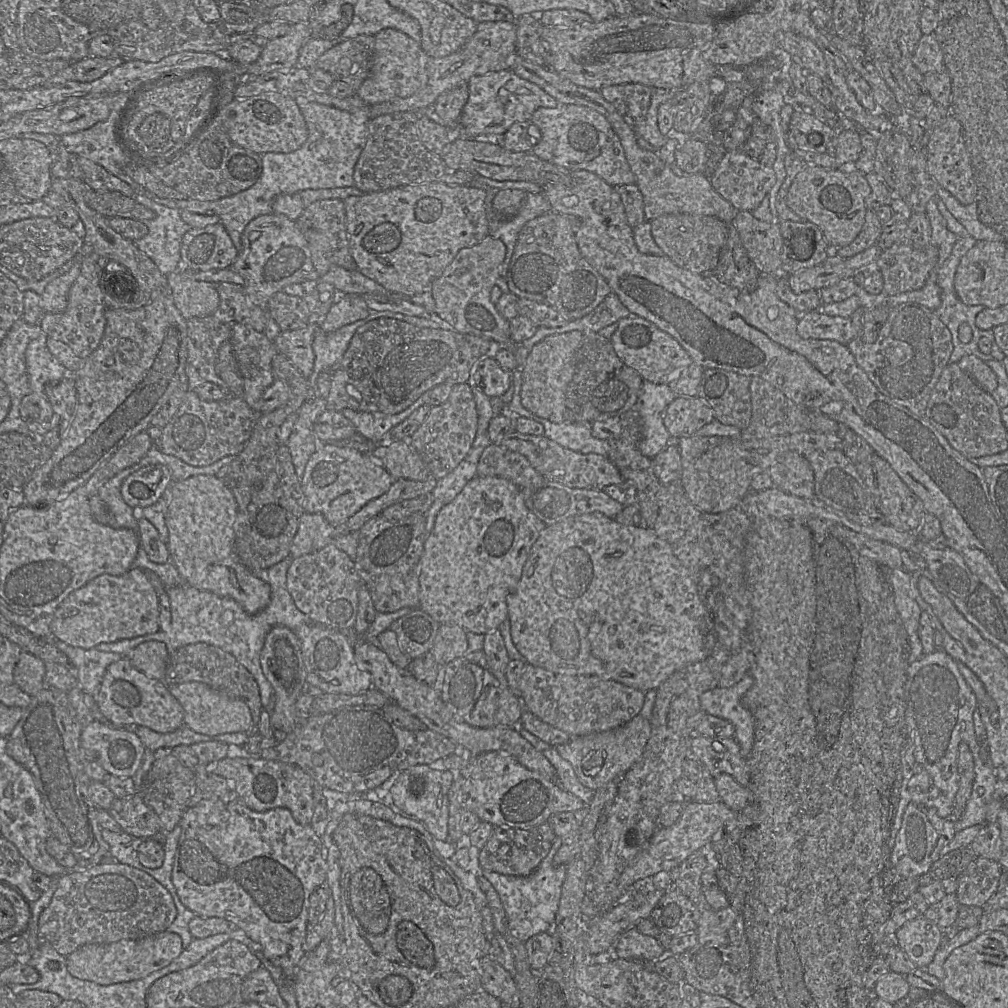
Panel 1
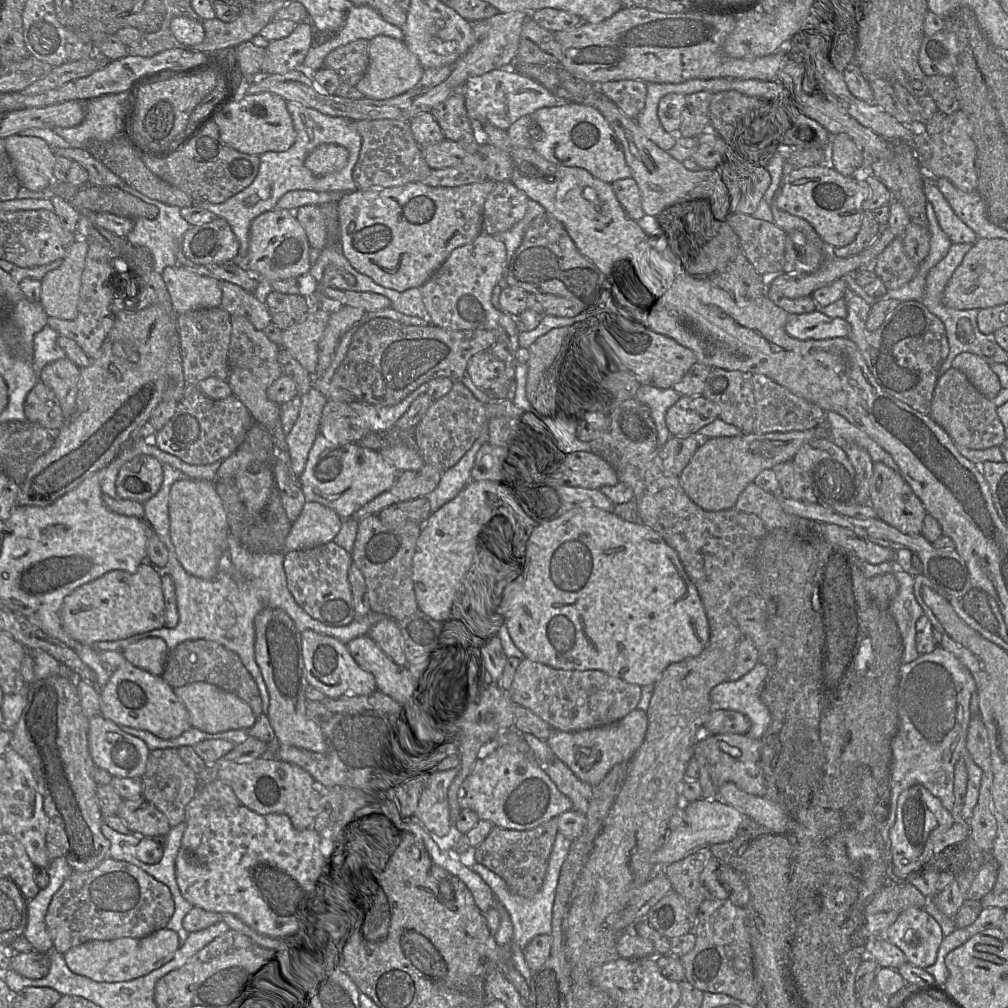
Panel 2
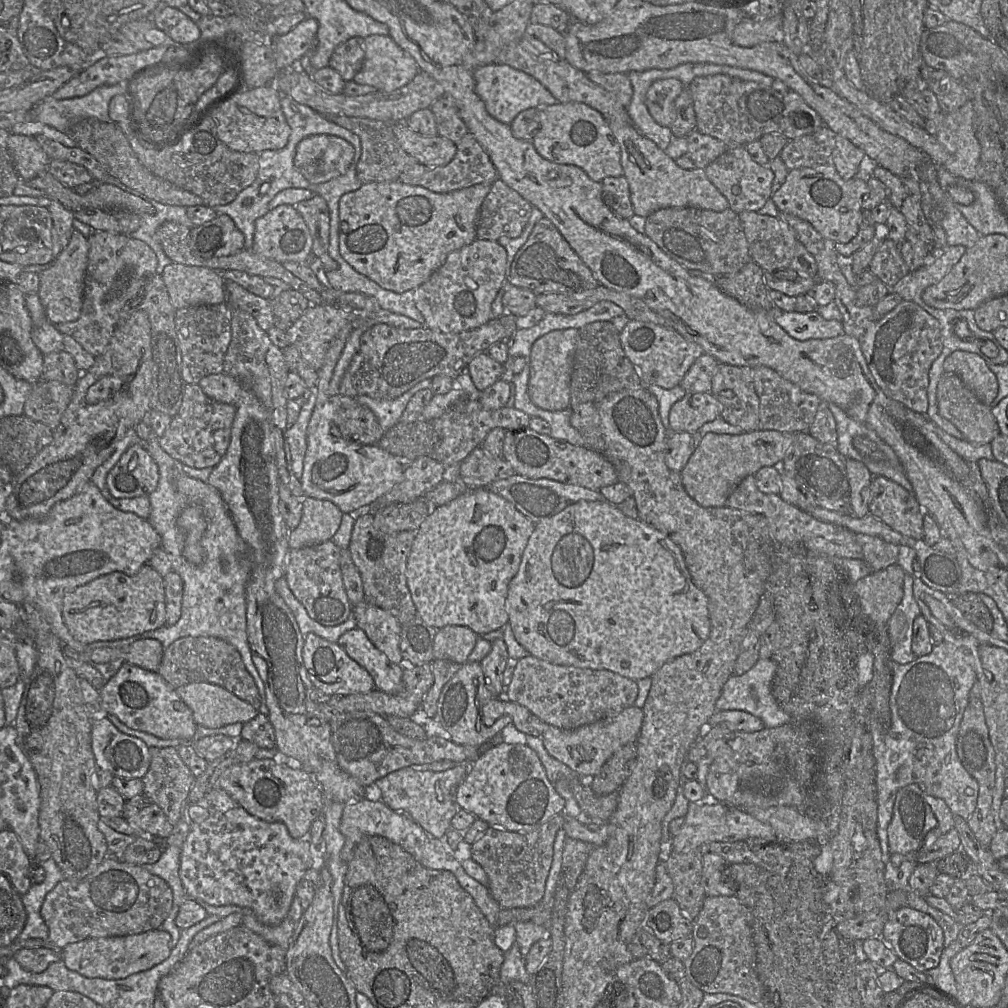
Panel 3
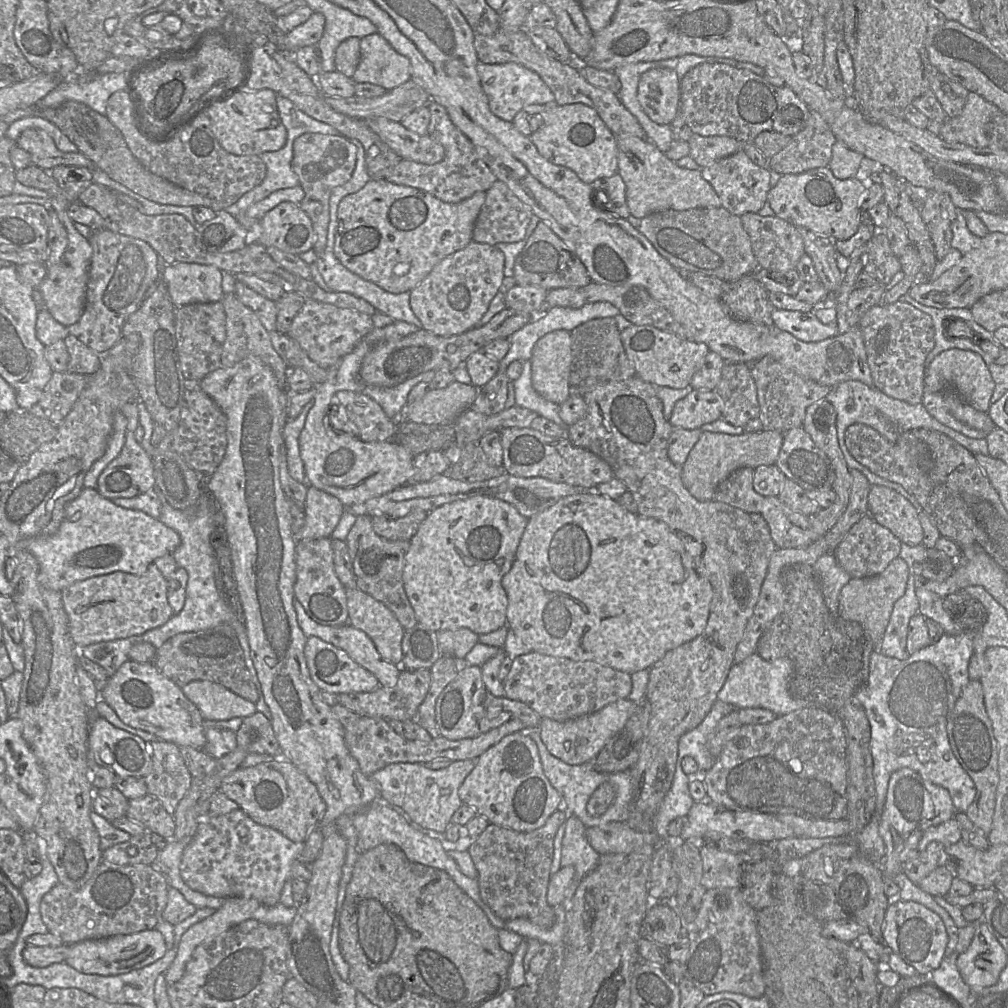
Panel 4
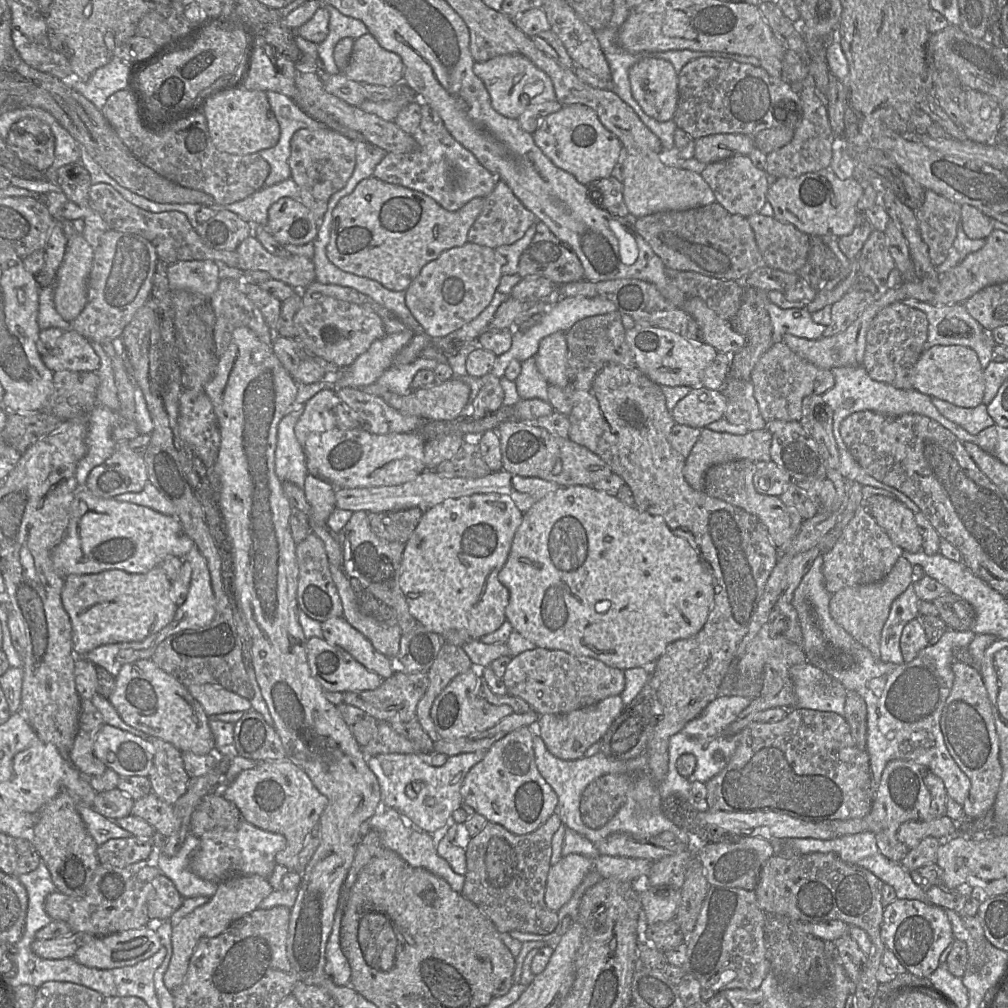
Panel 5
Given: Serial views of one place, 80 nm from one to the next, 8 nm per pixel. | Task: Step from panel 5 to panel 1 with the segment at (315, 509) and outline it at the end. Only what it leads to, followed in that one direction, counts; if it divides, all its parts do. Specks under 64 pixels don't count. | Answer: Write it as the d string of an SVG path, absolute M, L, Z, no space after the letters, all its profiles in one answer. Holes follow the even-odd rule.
M304 512L290 547L292 559L316 552L335 540L335 526L321 513Z

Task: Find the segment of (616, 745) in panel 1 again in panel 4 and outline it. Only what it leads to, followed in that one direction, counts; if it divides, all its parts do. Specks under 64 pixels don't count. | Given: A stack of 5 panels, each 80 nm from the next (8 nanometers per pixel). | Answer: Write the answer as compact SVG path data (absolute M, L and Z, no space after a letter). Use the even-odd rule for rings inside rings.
M628 698L612 702L598 711L565 721L541 718L538 732L551 755L570 765L593 762L599 752L617 732L623 729L637 704Z

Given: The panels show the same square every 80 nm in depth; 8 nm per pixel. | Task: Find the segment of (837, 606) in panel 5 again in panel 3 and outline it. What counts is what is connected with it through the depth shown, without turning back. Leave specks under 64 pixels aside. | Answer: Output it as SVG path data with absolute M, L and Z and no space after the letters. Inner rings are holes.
M898 563L874 571L853 584L863 611L878 625L887 626L903 598L906 572Z

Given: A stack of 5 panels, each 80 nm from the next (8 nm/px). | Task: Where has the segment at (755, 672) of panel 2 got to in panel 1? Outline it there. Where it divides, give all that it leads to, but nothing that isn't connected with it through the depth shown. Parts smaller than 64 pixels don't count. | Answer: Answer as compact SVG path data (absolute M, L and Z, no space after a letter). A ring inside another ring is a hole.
M751 673L735 685L727 688L717 686L700 696L704 713L728 720L735 726L734 738L740 745L741 754L749 759L754 745L754 717L742 704L742 698L754 683Z

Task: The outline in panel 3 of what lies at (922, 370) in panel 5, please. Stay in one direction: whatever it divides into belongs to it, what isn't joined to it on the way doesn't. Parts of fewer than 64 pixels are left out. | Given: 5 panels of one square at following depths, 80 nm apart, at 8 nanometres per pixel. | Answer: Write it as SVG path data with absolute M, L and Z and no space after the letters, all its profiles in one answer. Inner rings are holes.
M957 350L944 361L945 373L955 373L975 395L990 405L998 393L998 381L986 361L978 354Z

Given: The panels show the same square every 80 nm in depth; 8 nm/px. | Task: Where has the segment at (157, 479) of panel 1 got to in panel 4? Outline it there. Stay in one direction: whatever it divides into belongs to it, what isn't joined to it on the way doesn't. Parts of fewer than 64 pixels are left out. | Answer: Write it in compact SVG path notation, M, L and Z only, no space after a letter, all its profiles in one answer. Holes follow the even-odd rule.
M126 431L119 455L99 475L97 491L105 498L134 497L155 487L151 457L136 440L133 431Z

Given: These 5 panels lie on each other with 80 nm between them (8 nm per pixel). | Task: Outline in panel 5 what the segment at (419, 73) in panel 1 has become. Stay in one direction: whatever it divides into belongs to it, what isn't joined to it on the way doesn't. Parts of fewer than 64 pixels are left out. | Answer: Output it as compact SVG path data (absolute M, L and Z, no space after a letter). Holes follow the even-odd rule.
M370 33L354 40L344 75L361 84L393 86L403 81L404 65L399 55L380 46Z

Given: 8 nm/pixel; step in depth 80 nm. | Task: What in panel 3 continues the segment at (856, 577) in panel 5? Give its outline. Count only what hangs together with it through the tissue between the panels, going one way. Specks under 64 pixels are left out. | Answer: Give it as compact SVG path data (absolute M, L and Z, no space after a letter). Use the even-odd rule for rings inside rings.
M856 533L856 539L862 547L862 560L874 571L896 564L899 546L883 539L862 533Z

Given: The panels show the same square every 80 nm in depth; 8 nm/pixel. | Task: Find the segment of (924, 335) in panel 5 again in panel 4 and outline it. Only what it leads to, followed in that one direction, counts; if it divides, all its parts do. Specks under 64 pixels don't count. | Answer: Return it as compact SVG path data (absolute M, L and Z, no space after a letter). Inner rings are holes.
M898 300L892 304L873 306L866 311L857 326L863 335L874 386L892 398L912 405L922 403L925 361L935 347L932 318L907 302Z

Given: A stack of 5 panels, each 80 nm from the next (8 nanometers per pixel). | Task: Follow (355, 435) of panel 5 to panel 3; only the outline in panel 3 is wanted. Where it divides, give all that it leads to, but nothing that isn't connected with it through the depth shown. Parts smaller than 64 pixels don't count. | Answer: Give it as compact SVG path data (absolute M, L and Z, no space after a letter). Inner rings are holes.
M346 324L331 343L322 366L317 370L318 381L313 388L317 394L307 427L307 449L303 461L300 482L305 496L333 502L343 513L356 513L367 509L379 497L389 492L404 476L404 469L410 462L404 462L383 450L377 444L361 444L346 439L336 427L336 413L328 393L334 368L353 330L353 324Z

